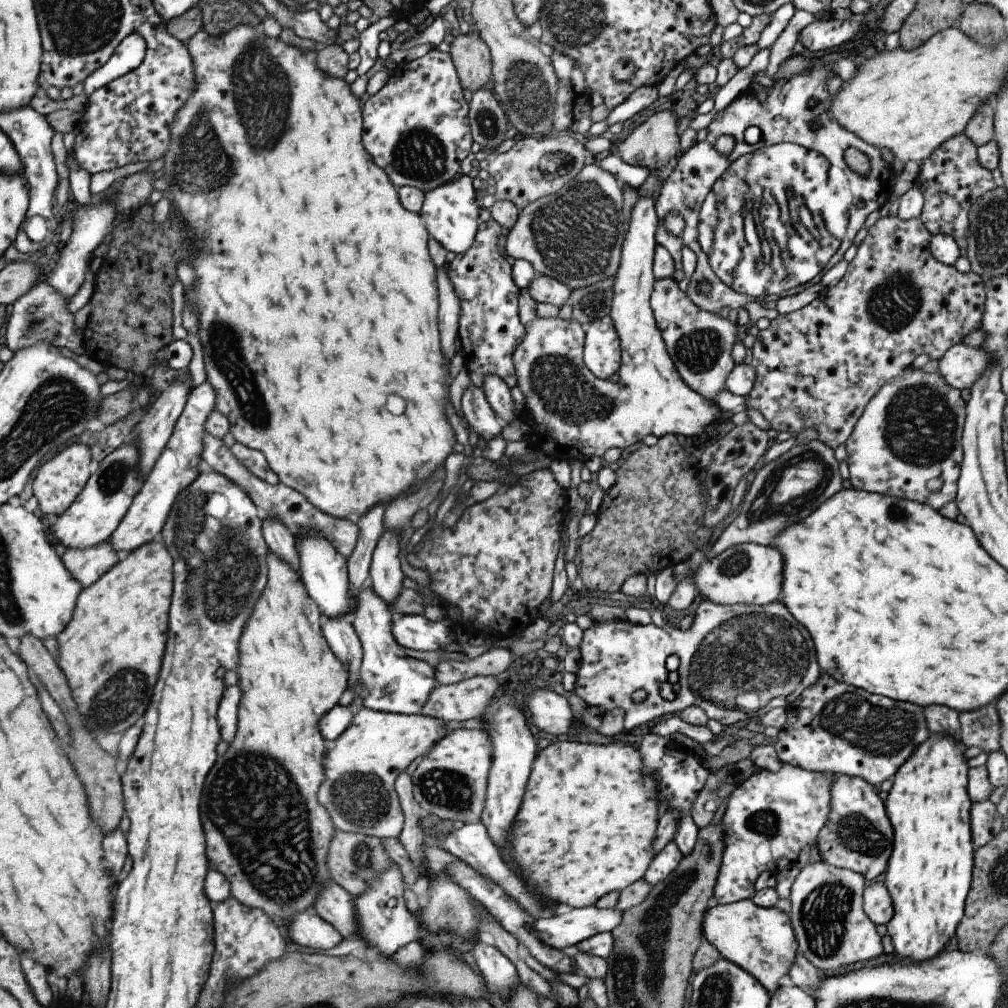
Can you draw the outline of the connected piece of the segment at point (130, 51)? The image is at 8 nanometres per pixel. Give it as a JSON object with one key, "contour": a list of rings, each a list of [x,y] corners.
{"contour":[[[132,33],[124,37],[111,59],[95,70],[84,81],[83,92],[89,97],[95,90],[106,86],[122,75],[132,72],[140,66],[147,51],[147,42],[140,33]]]}

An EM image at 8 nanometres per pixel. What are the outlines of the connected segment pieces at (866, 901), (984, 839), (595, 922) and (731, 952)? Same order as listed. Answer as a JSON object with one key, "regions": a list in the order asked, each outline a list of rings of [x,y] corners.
{"regions":[[[[876,882],[864,889],[863,909],[875,925],[887,925],[892,920],[894,914],[893,900],[885,882]]],[[[990,800],[972,803],[970,809],[972,842],[975,850],[987,845],[1007,826],[997,806]]],[[[596,905],[581,909],[564,908],[556,915],[534,919],[532,928],[543,945],[559,951],[572,951],[579,942],[591,936],[603,932],[611,933],[618,926],[622,915],[616,909],[599,909]]],[[[751,899],[709,906],[702,930],[704,938],[718,949],[722,957],[751,974],[768,992],[780,986],[778,980],[790,970],[799,948],[788,916],[775,907],[756,906]]]]}

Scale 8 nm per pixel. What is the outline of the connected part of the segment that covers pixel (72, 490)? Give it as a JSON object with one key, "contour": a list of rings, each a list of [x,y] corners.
{"contour":[[[74,440],[38,468],[34,482],[32,482],[33,495],[38,499],[39,508],[45,514],[46,520],[62,514],[62,511],[68,509],[78,494],[82,492],[91,475],[88,465],[92,458],[91,448],[87,444]]]}

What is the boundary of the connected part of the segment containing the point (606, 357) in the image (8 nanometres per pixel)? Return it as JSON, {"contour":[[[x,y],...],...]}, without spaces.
{"contour":[[[610,315],[590,323],[584,339],[583,359],[590,372],[603,380],[618,372],[621,340]]]}

